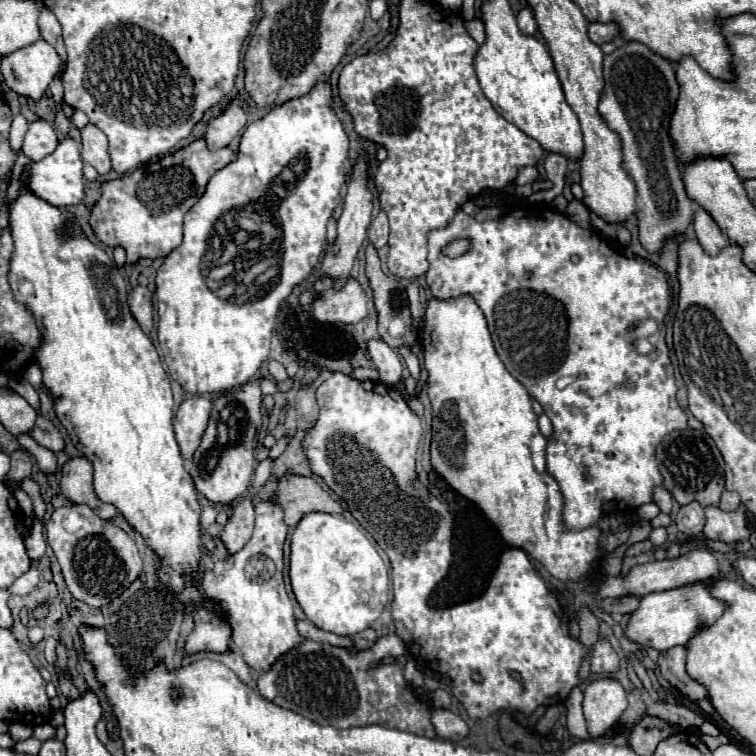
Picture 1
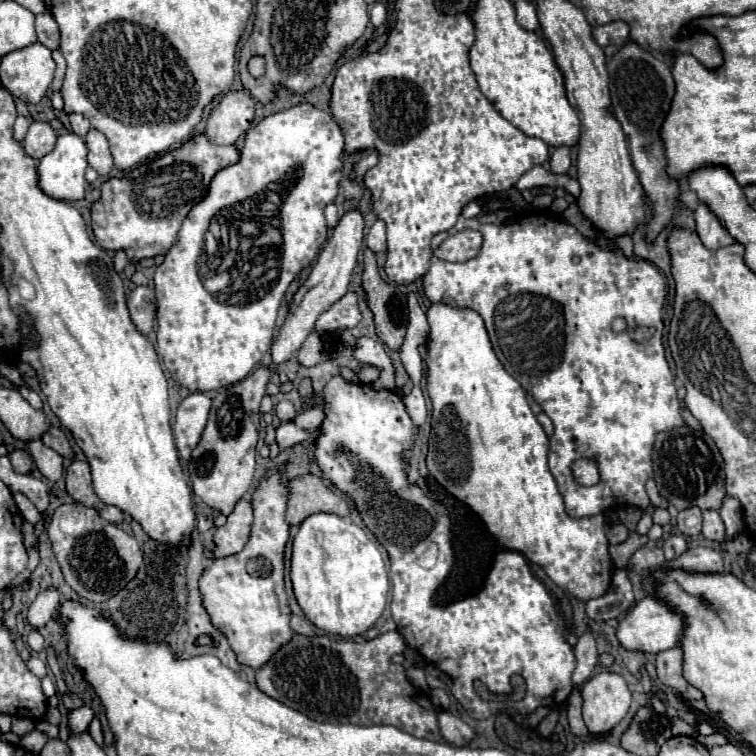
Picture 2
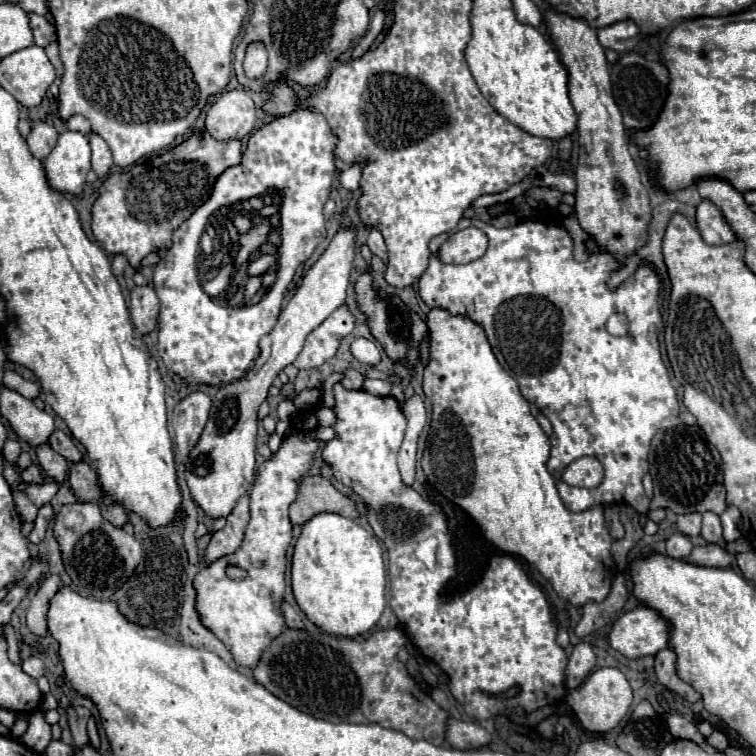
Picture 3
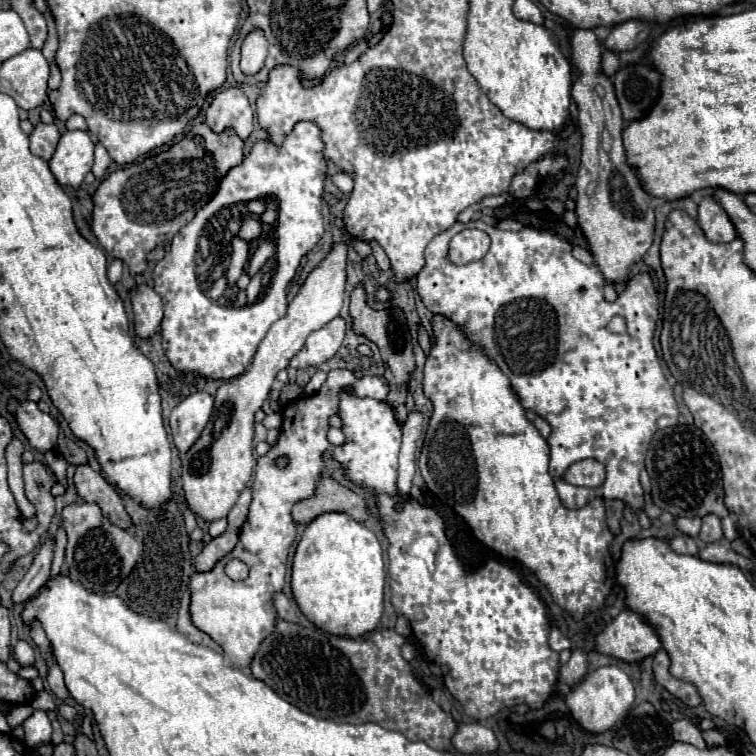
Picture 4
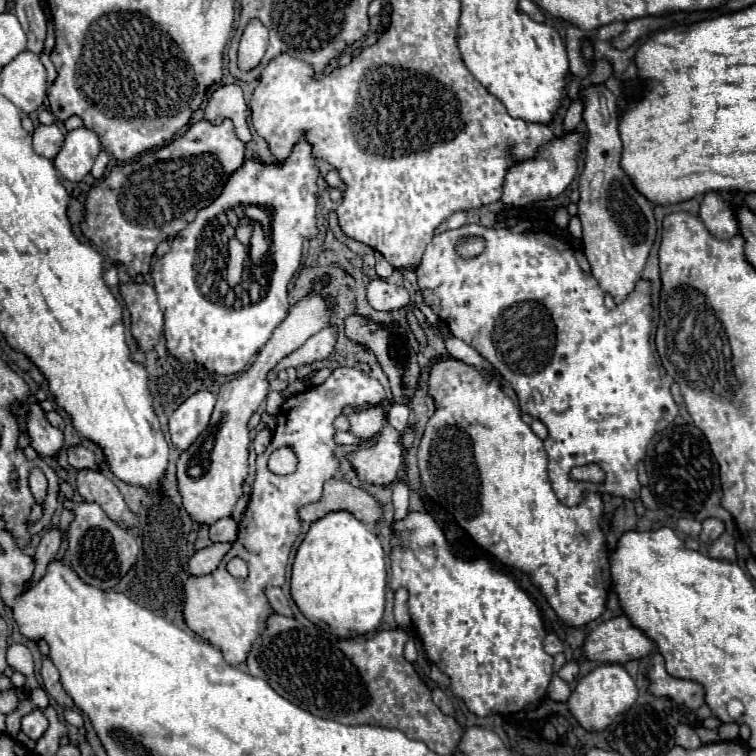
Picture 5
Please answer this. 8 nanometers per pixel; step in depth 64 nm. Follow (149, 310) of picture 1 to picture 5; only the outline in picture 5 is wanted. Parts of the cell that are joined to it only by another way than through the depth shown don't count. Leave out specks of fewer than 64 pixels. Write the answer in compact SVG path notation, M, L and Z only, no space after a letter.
M120 284L120 294L130 310L130 330L142 352L150 352L164 338L164 316L150 284Z

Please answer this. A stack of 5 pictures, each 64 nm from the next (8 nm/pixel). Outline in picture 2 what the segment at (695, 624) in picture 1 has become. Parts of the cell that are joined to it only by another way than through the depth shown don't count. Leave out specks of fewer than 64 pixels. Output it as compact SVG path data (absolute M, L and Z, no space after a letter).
M646 596L632 610L628 610L628 614L620 620L618 630L616 630L616 638L622 644L622 648L626 648L626 650L658 654L662 650L678 646L682 630L684 630L684 622L682 622L680 614L672 612L662 600L658 600L654 596Z

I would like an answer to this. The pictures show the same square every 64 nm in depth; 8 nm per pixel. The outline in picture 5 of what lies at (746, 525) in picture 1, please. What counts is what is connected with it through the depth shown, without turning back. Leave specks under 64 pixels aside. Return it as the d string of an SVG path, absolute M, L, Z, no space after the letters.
M706 518L706 520L702 522L700 542L704 542L704 544L710 544L710 542L718 540L722 532L724 532L724 524L722 524L720 520L716 520L716 518Z

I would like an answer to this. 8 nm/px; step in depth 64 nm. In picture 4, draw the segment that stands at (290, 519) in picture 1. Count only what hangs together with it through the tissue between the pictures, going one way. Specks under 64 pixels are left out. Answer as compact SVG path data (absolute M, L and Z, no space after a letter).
M320 478L318 492L308 500L298 502L292 510L292 518L298 524L310 524L326 512L344 512L358 522L364 522L370 516L366 500L354 490L338 484L334 478Z

